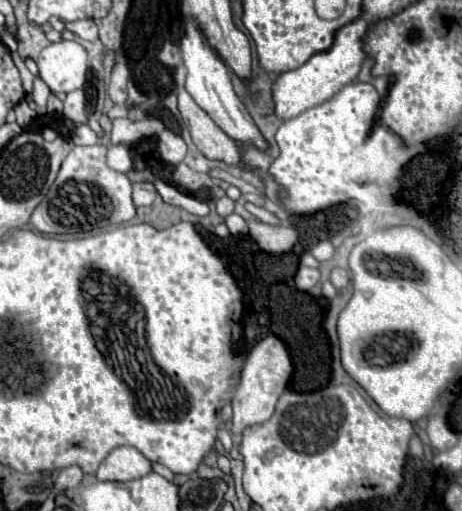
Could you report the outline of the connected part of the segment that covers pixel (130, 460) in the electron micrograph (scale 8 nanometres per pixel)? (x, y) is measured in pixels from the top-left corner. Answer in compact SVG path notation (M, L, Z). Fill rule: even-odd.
M119 446L101 462L95 476L97 476L97 480L127 482L127 480L143 478L151 470L153 470L151 460L147 460L137 448Z

